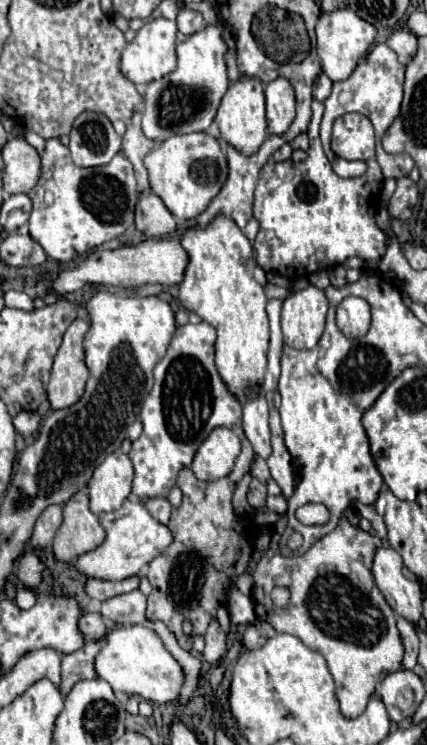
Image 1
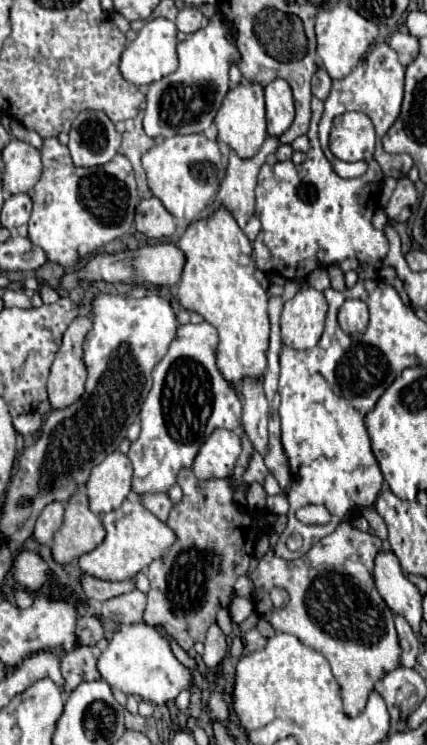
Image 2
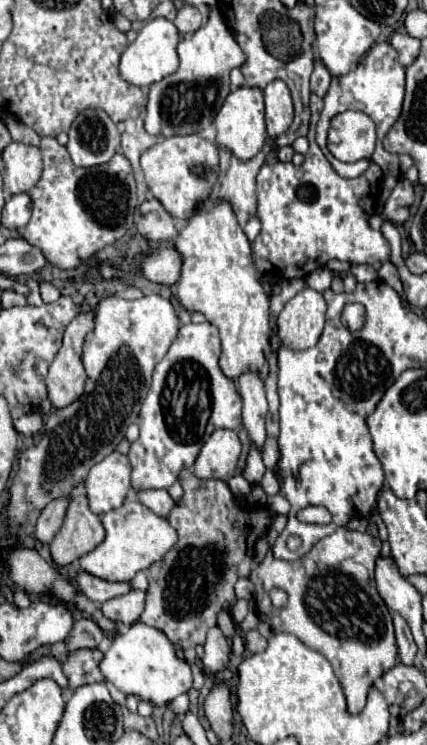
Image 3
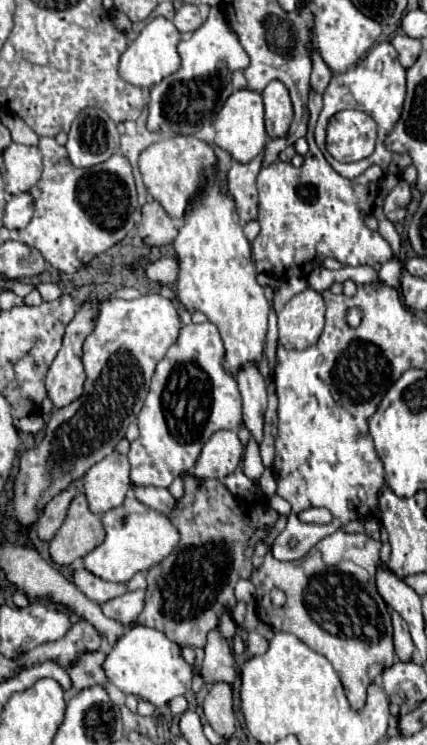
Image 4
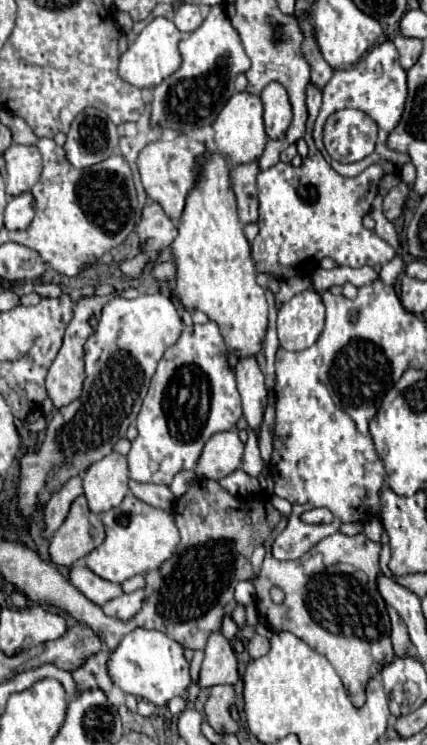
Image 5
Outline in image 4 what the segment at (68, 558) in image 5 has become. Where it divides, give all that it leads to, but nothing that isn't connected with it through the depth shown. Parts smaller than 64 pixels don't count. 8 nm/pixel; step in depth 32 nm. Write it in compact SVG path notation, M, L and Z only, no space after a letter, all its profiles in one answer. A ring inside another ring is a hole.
M78 494L70 508L62 528L50 540L50 556L54 564L68 566L78 558L84 558L104 540L104 528L96 514L90 512L86 496Z

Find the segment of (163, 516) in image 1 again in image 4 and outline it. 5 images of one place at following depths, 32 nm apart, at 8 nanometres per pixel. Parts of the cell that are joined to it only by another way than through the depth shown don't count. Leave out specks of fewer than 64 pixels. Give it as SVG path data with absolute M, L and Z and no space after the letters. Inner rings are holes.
M132 484L132 490L134 490L136 498L142 504L146 504L146 506L158 510L158 512L168 514L176 506L176 500L168 492L168 488L152 488L152 486L136 486L136 484Z

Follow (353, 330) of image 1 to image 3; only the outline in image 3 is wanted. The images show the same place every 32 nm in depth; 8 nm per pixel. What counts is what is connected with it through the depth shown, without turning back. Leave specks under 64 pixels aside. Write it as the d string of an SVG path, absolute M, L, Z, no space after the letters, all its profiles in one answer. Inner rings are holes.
M348 304L342 314L342 322L348 330L360 330L364 324L364 306L360 304Z

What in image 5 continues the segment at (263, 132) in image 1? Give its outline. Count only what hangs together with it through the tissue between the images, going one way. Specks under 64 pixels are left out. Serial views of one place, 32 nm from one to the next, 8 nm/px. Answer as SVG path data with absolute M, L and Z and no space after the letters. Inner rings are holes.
M236 92L220 110L214 122L214 132L216 132L214 142L218 150L230 160L230 164L248 164L248 160L258 160L268 142L268 136L264 132L264 122L262 122L260 98L248 92Z

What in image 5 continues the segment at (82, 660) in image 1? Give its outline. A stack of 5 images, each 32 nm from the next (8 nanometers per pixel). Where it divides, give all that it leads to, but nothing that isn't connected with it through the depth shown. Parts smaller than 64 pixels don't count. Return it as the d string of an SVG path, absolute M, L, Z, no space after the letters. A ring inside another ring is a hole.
M98 652L96 656L90 656L84 662L84 666L80 666L78 670L72 672L80 690L88 690L88 688L100 688L102 692L112 690L112 680L110 680L108 668L106 668L108 656L110 656L110 652Z

